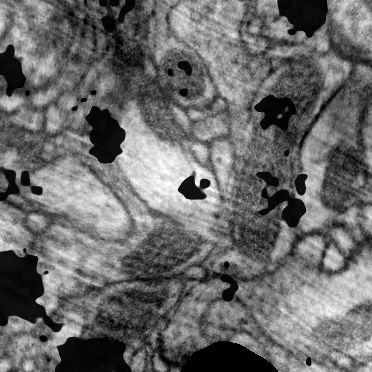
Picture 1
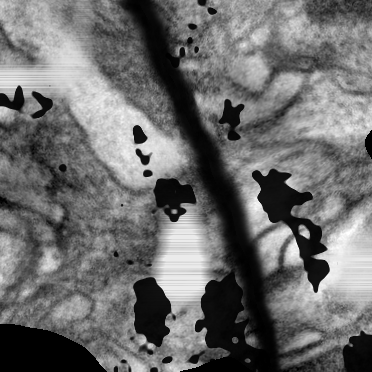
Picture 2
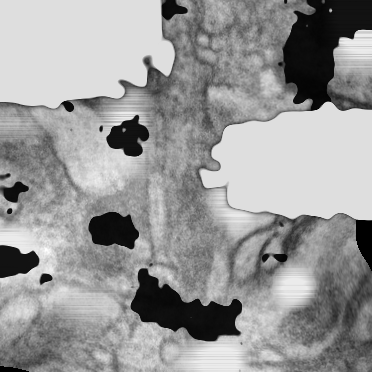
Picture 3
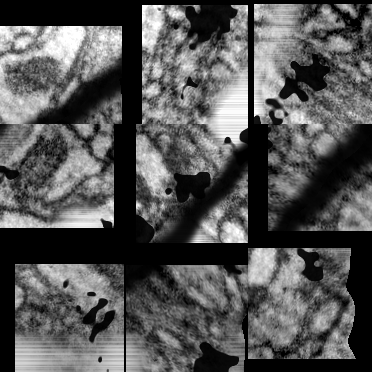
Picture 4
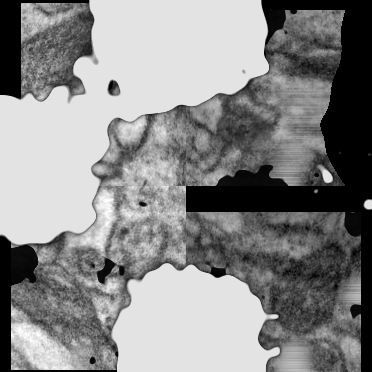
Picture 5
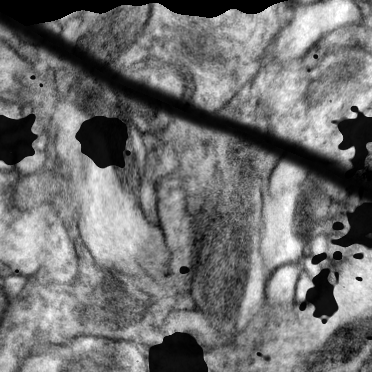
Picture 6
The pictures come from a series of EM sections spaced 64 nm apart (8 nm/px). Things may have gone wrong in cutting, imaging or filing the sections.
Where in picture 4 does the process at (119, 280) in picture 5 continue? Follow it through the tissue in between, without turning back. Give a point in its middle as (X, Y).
(153, 90)

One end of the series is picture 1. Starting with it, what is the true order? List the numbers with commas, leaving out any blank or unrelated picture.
1, 6, 3, 2, 4, 5

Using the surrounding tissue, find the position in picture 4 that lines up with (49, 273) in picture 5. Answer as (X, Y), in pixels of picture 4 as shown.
(341, 65)

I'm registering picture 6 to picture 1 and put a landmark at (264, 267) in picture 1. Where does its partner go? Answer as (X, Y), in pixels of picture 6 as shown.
(234, 326)

